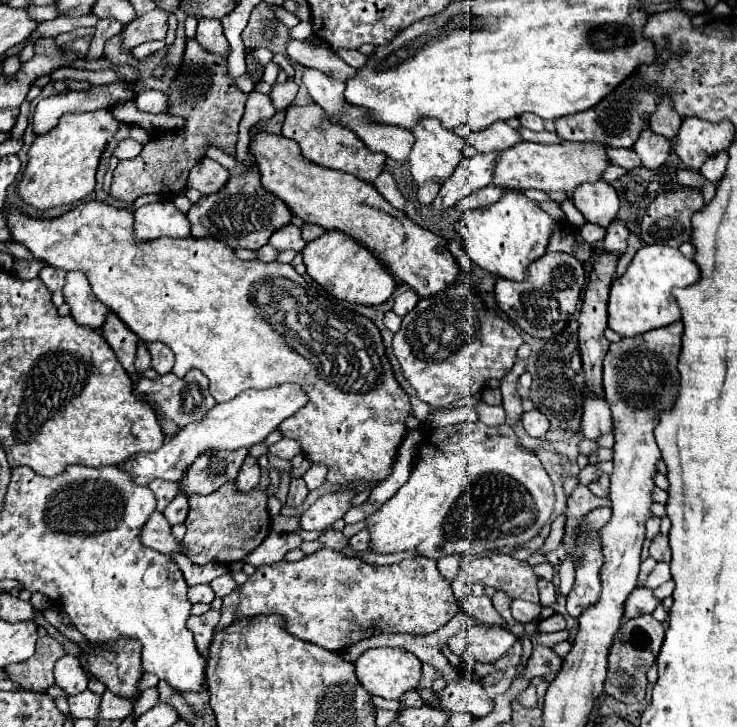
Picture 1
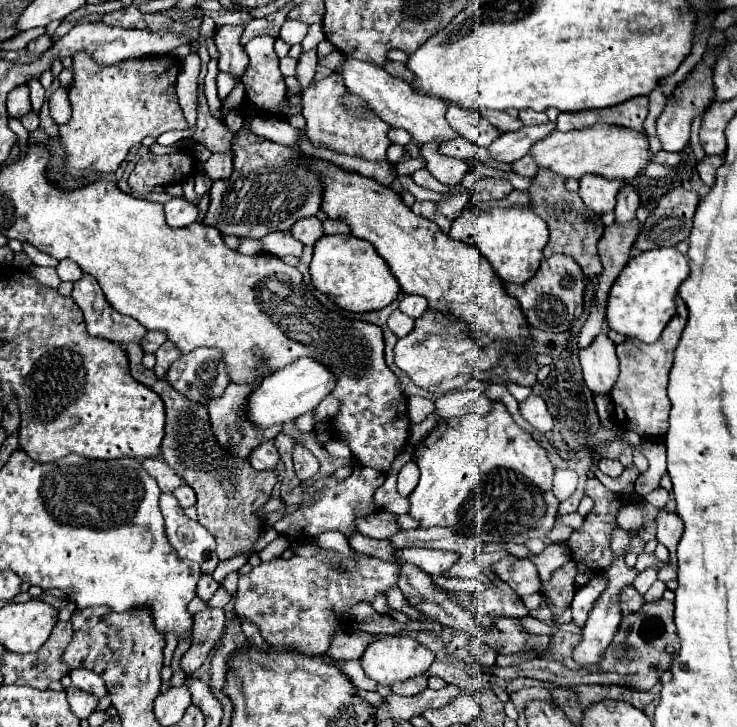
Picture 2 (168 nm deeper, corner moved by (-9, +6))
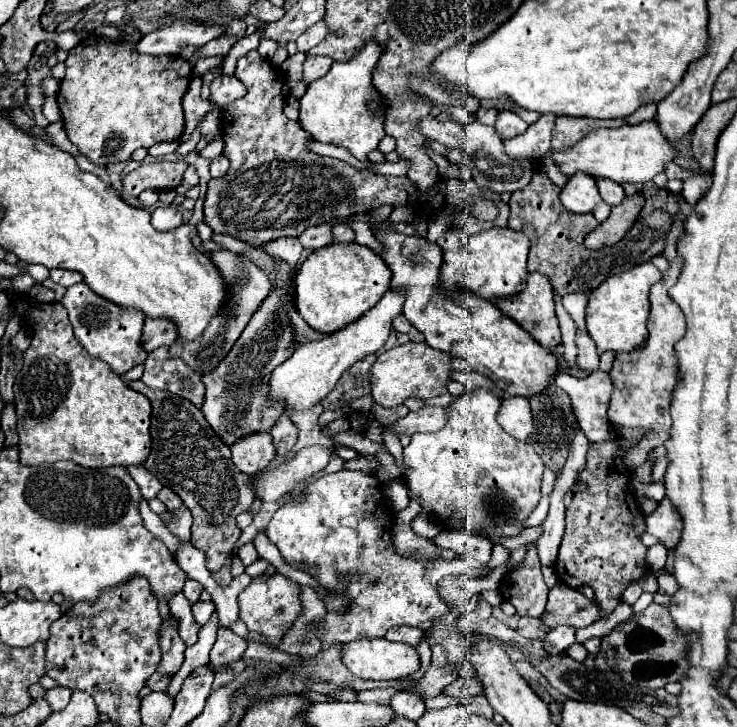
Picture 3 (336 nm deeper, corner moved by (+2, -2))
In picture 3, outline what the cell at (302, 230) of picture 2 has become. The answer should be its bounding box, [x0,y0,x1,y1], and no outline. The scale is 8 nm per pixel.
[299,224,331,250]

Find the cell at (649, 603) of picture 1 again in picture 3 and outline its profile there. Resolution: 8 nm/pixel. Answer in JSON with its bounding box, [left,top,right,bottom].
[541,584,601,630]

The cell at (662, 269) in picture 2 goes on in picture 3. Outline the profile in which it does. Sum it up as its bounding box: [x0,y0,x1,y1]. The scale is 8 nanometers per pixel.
[587,262,663,354]

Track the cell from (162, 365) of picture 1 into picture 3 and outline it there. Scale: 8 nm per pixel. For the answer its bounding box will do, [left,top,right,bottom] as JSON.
[141,346,205,408]

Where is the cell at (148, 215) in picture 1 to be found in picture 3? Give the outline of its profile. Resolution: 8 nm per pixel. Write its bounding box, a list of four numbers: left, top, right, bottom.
[151,206,183,230]

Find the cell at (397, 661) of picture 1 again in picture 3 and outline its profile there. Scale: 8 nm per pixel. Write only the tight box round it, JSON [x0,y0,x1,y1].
[343,638,419,680]

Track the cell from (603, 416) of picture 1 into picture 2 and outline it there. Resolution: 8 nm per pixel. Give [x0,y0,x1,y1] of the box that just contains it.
[580,334,618,392]

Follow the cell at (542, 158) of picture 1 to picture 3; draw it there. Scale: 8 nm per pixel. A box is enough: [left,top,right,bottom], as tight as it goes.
[551,122,675,184]

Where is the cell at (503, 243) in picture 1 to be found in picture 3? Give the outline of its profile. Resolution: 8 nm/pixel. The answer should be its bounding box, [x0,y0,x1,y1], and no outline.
[437,228,529,300]

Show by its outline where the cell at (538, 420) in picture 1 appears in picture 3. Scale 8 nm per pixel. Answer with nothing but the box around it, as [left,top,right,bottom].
[497,396,533,440]

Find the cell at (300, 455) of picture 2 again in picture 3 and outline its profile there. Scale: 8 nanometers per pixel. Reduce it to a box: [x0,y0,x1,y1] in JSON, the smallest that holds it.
[271,414,297,456]

